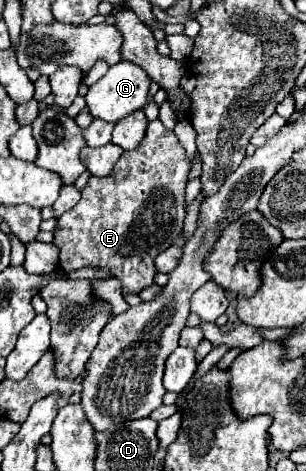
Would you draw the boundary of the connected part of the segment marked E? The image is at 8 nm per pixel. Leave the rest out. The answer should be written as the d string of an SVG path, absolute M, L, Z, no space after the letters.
M153 120L147 124L145 138L139 148L131 152L123 152L121 160L115 164L115 170L105 178L91 176L87 186L81 190L79 204L57 218L57 226L53 230L53 244L59 246L59 266L61 270L77 270L81 266L103 266L109 268L115 278L121 280L123 292L139 294L145 286L153 284L155 256L169 248L183 232L185 220L185 184L187 174L191 170L191 162L185 156L183 146L179 144L173 130L167 130L161 120Z

